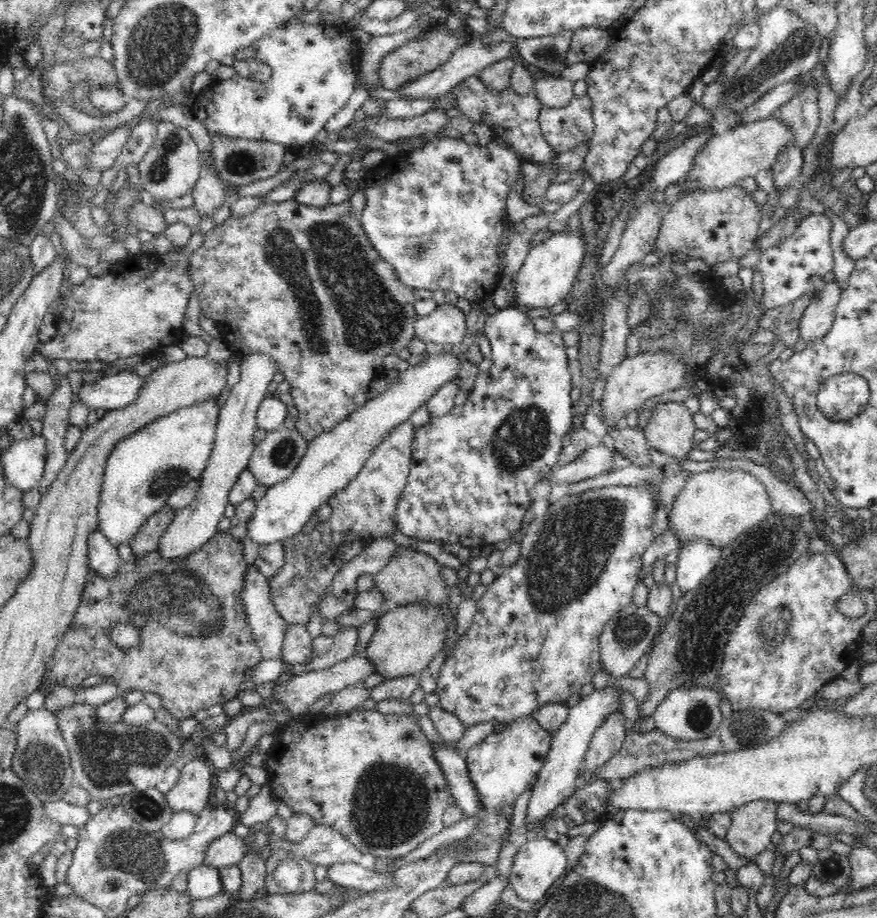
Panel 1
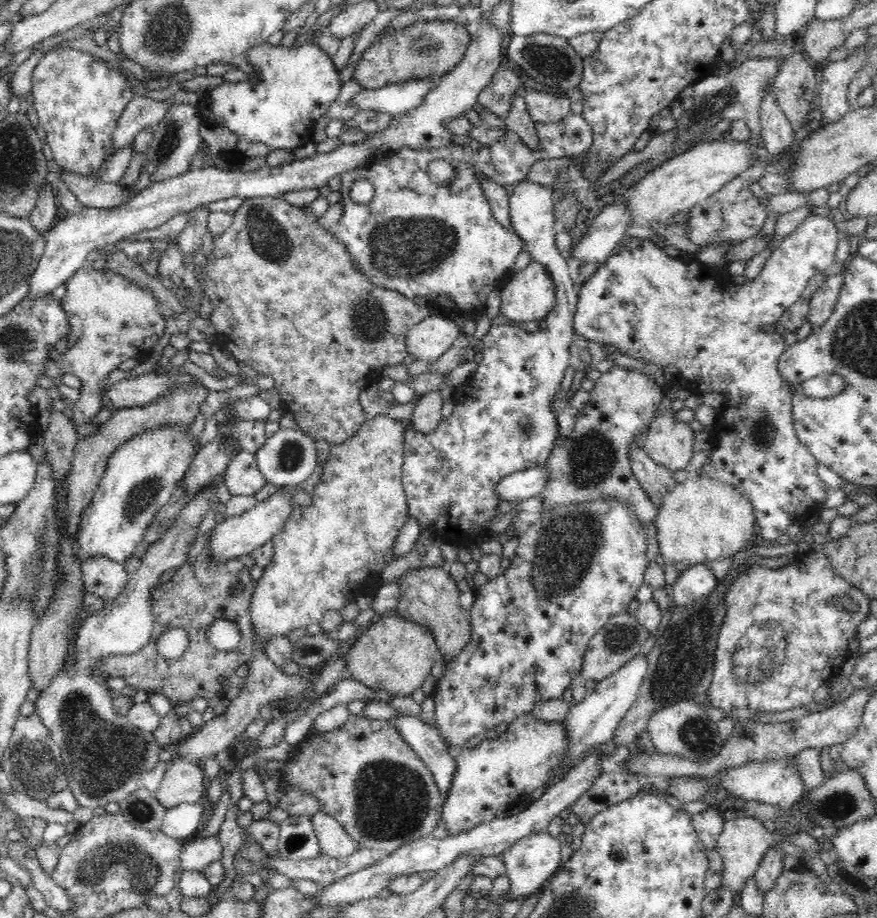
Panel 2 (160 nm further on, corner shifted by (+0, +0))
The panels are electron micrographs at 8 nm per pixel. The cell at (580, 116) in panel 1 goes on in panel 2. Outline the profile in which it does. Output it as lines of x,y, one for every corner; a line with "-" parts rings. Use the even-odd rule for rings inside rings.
568,113
566,118
552,124
536,124
540,146
530,150
522,139
509,129
506,138
490,146
485,141
480,150
474,151
470,145
452,144
448,148
400,148
396,151
377,154
376,161
368,167
356,167
340,175
341,204
344,213
339,222
330,228
350,255
350,261
360,269
370,285
396,291
413,300
424,298
431,308
450,308
465,314
484,310
487,296
498,289
498,283
510,273
524,244
519,235
504,227
496,219
484,191
480,188
479,176
484,173
488,179
503,187
524,182
532,165
540,159
573,157
588,152
593,143
593,130
580,114
-
434,160
446,160
454,170
450,183
434,183
428,176
428,166
-
355,178
366,178
374,185
374,198
368,204
358,204
347,195

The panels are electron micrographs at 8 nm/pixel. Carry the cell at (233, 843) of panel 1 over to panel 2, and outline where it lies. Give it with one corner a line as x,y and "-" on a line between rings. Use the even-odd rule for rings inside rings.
217,835
206,837
203,840
184,841
180,853
180,862
183,871
204,871
210,863
220,861
222,847

